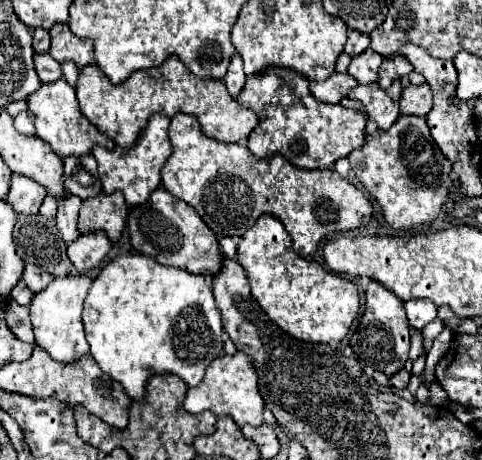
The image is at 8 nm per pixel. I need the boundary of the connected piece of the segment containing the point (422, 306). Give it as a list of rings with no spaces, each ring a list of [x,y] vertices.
[[[408,300],[406,304],[406,314],[408,314],[408,320],[410,320],[410,326],[422,330],[428,322],[432,322],[436,318],[436,312],[438,312],[438,306],[430,300]]]

